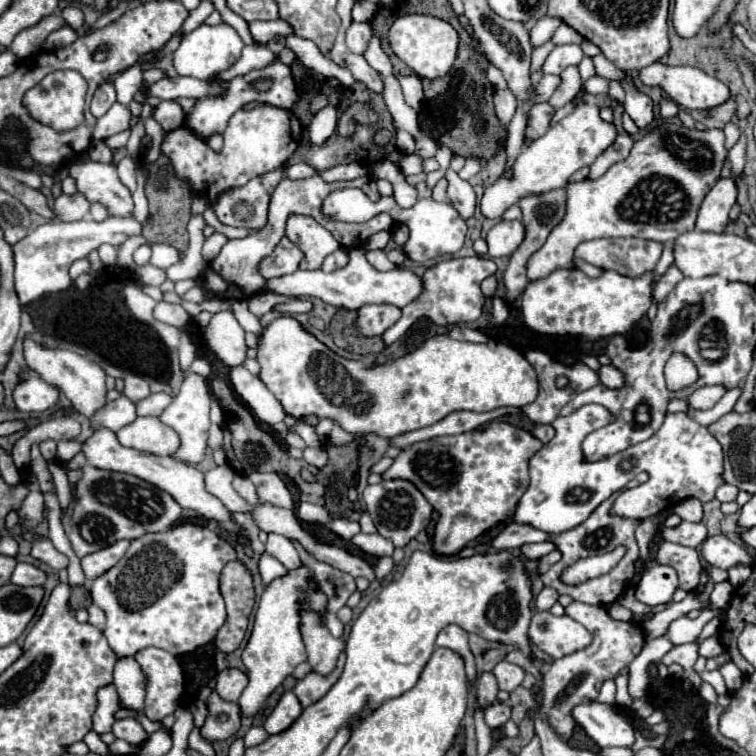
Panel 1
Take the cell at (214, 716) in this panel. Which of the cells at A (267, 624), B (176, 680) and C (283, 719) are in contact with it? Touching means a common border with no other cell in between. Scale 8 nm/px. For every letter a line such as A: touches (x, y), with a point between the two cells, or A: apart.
A: touches (239, 709)
B: apart
C: apart

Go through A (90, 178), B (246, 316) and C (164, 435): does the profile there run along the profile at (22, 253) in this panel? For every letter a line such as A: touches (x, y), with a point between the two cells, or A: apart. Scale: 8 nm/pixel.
A: touches (120, 216)
B: apart
C: apart

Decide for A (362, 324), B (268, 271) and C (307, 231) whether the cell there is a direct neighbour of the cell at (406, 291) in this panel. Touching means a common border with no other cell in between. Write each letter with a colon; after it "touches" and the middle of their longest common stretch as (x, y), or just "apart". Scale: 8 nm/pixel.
A: touches (380, 303)
B: touches (283, 275)
C: touches (309, 269)

